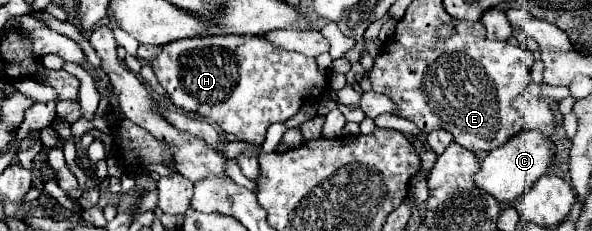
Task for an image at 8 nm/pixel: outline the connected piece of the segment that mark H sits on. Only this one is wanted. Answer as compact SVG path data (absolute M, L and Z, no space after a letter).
M206 36L176 40L166 44L164 50L152 58L152 68L158 82L178 108L198 114L208 122L216 122L226 134L234 134L238 140L250 144L262 144L270 124L290 120L298 114L304 102L318 100L330 92L330 70L322 70L314 58L304 54L274 48L264 36Z

